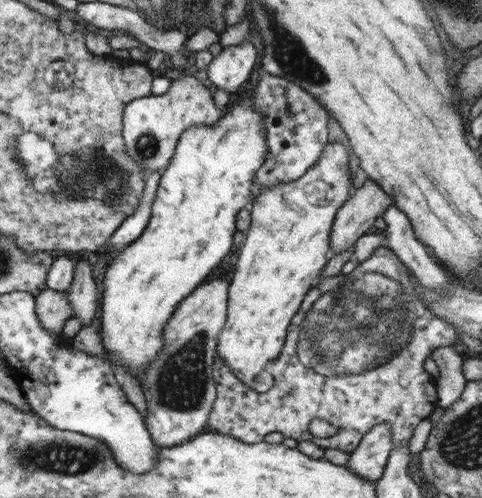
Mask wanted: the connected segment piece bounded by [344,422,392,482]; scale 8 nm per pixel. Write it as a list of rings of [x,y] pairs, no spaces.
[[[380,422],[348,454],[344,466],[350,467],[363,480],[375,482],[382,475],[391,449],[391,429]]]

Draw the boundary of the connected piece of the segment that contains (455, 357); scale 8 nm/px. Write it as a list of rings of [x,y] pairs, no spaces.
[[[442,346],[436,348],[430,354],[430,358],[435,361],[439,377],[436,378],[435,388],[438,390],[438,403],[446,409],[461,394],[466,383],[466,378],[462,376],[461,356],[453,351],[452,346]]]

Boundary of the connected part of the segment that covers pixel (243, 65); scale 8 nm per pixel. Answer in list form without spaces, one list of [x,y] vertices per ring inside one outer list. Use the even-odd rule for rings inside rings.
[[[245,39],[240,44],[223,47],[206,66],[206,78],[213,88],[233,94],[243,86],[255,64],[255,48]]]

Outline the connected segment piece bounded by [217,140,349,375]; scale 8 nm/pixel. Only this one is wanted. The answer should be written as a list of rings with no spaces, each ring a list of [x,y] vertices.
[[[327,142],[321,157],[306,170],[302,177],[293,181],[283,181],[278,185],[261,190],[251,203],[250,225],[245,232],[246,241],[239,248],[239,257],[234,264],[229,280],[229,304],[226,308],[226,323],[218,334],[219,360],[235,375],[235,370],[243,368],[243,362],[267,362],[278,360],[289,320],[301,308],[311,282],[321,274],[330,247],[331,222],[335,212],[348,200],[349,174],[347,174],[347,154],[342,143]]]

